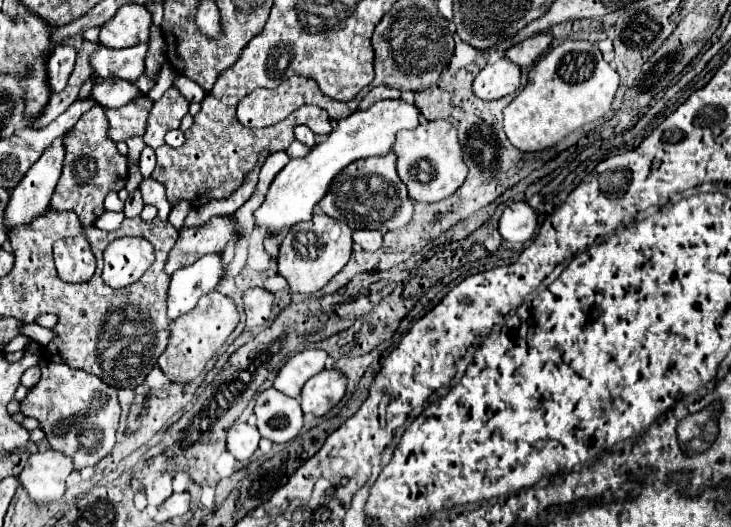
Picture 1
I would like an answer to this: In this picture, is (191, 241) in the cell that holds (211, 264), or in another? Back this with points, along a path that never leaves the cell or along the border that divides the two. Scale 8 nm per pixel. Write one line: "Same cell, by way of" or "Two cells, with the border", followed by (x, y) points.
Two cells, with the border (170, 277), (173, 275), (173, 272), (194, 264), (199, 258), (207, 254), (222, 254)

